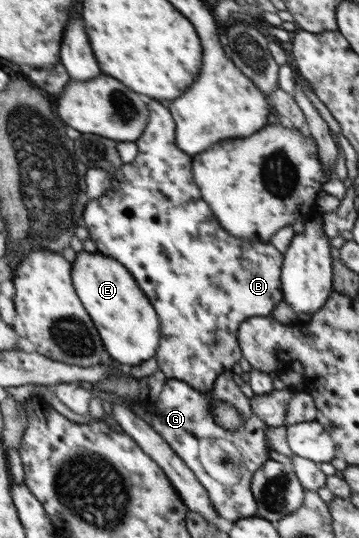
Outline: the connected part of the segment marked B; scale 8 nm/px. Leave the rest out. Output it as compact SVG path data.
M154 99L147 106L150 113L149 123L147 123L143 135L136 141L138 147L136 159L131 164L122 164L119 171L113 175L109 190L101 198L89 200L82 217L84 218L85 226L89 229L89 238L94 240L97 251L102 255L113 257L117 262L125 266L154 306L160 322L160 341L155 355L158 368L164 372L167 379L181 380L197 392L210 394L214 390L213 385L215 385L220 374L231 370L241 360L242 350L238 344L238 326L251 317L271 316L273 308L284 300L280 277L284 256L271 243L241 240L241 238L229 236L219 226L217 218L213 218L213 212L209 210L204 198L201 198L201 191L193 180L193 174L189 172L191 170L192 156L184 153L176 146L175 122L169 110L163 106L163 102L155 101Z

